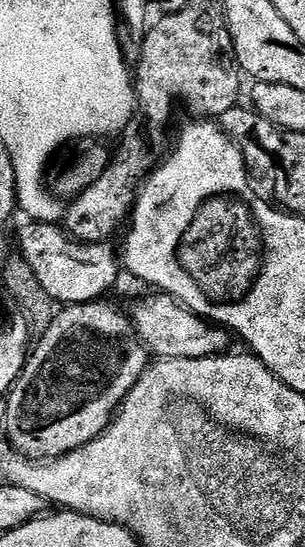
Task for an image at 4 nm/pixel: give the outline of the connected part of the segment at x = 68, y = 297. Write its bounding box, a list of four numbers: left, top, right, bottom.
[19,223,122,306]

